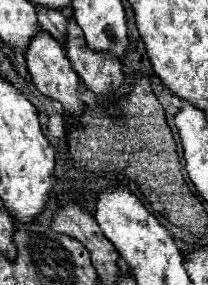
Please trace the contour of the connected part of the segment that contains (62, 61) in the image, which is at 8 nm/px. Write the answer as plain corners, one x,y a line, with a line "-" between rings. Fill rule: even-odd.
38,30
36,36
30,40
30,44
26,48
26,64
28,64
28,72
30,72
36,88
42,94
50,96
52,100
58,100
62,104
62,110
64,110
62,114
72,116
72,118
78,118
82,114
84,102
76,96
78,74
72,70
70,60
64,54
64,46
56,38
52,38
50,34
46,34
46,30

